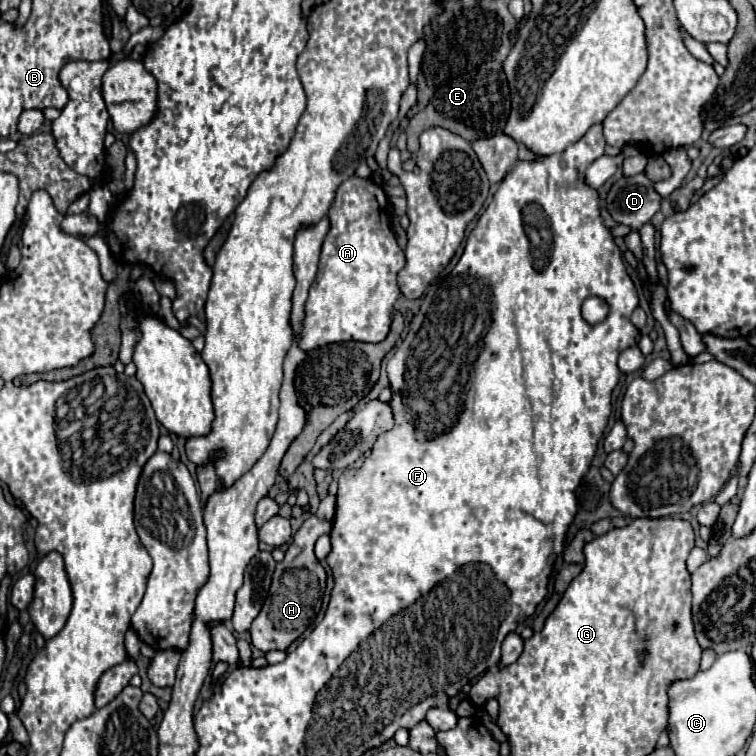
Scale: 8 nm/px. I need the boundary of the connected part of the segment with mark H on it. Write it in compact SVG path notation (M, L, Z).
M310 516L300 526L300 530L294 534L284 560L276 564L276 572L274 572L272 586L270 586L270 596L266 598L260 614L256 616L250 628L252 644L264 654L272 650L286 650L294 640L302 636L302 632L316 618L322 606L324 590L326 590L326 572L314 556L314 544L318 536L326 532L330 532L330 522L322 522L320 518Z

